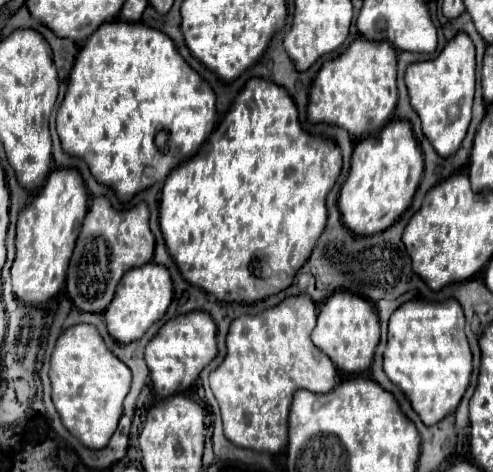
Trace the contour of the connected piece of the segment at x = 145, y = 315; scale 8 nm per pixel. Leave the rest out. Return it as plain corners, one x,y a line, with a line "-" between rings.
148,262
144,266
128,270
118,284
112,304
104,312
110,336
120,344
130,344
132,340
140,340
146,334
146,330
164,316
170,302
172,302
172,280
164,266

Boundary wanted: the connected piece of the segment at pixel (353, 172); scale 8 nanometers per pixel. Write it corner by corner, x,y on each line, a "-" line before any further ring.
392,120
376,136
360,140
352,154
350,174
338,196
344,226
358,236
372,236
390,228
412,206
422,172
422,152
406,120

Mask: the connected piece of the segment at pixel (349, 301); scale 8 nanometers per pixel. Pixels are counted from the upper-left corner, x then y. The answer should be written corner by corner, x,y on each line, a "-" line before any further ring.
336,292
326,302
322,302
318,312
318,324
312,332
312,342
320,348
342,372
364,374
370,370
374,352
380,340
380,324
376,306
360,296
348,292

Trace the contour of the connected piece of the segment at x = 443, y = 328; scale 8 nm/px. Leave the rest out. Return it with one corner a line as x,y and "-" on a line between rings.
412,300
400,306
390,318
384,372
406,394
412,410
426,426
434,426
452,414
470,384
472,352
464,326
464,312
456,300

